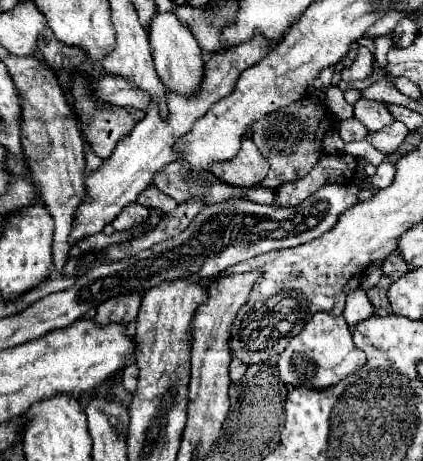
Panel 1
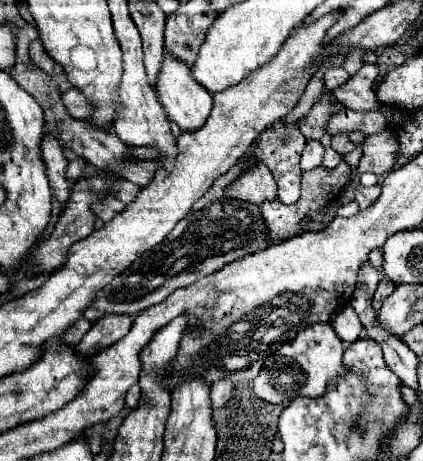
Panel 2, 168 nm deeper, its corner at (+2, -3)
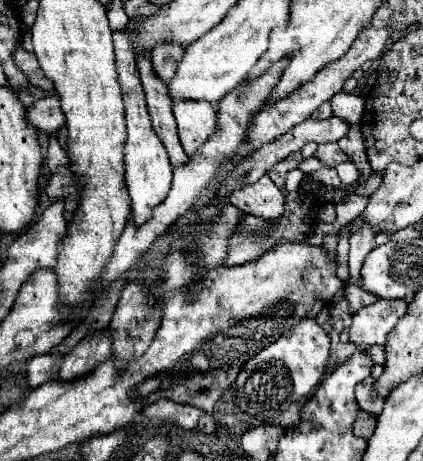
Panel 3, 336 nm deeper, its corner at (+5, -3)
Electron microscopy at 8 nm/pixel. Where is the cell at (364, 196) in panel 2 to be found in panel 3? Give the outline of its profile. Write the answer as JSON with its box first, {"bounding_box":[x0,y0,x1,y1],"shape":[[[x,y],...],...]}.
{"bounding_box":[348,226,374,286],"shape":[[[368,226],[360,228],[350,238],[350,260],[348,260],[350,262],[350,282],[356,286],[360,286],[360,268],[362,268],[366,254],[372,250],[372,242],[374,242],[374,232]]]}

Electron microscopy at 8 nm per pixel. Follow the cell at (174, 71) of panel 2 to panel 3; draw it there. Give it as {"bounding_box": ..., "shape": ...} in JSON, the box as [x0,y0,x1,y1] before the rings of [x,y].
{"bounding_box":[172,102,216,156],"shape":[[[174,102],[172,112],[178,122],[178,136],[188,156],[194,156],[198,148],[216,132],[216,108],[206,102]]]}

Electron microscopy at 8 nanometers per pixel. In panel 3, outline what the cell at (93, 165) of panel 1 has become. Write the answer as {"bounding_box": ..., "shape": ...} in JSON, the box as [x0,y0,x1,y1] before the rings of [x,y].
{"bounding_box":[46,134,68,170],"shape":[[[52,134],[48,138],[48,156],[46,156],[46,164],[50,170],[56,170],[58,166],[68,166],[68,156],[66,152],[60,148],[58,138]]]}

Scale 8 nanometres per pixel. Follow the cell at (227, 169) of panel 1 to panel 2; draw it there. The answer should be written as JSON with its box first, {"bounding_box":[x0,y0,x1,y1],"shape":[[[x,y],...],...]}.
{"bounding_box":[225,162,277,204],"shape":[[[255,162],[253,168],[243,170],[243,176],[235,178],[225,188],[227,198],[237,198],[253,204],[261,204],[263,200],[277,198],[277,184],[263,162]]]}

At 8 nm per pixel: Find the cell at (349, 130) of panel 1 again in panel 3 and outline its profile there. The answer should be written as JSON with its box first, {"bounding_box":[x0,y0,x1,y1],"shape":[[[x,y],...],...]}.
{"bounding_box":[314,142,352,168],"shape":[[[334,142],[334,144],[320,144],[314,156],[316,156],[324,166],[328,166],[328,168],[334,168],[334,166],[338,166],[340,162],[352,160],[348,154],[344,154],[344,152],[340,150],[340,146],[338,146],[336,142]]]}

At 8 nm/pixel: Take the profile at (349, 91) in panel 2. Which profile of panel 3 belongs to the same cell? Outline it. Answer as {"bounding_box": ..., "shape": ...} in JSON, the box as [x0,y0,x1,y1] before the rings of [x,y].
{"bounding_box":[332,92,364,124],"shape":[[[340,92],[336,94],[332,100],[332,112],[334,116],[342,118],[342,120],[348,120],[350,124],[358,124],[360,122],[360,116],[362,116],[362,108],[364,108],[364,96],[360,94],[346,94],[346,92]]]}

